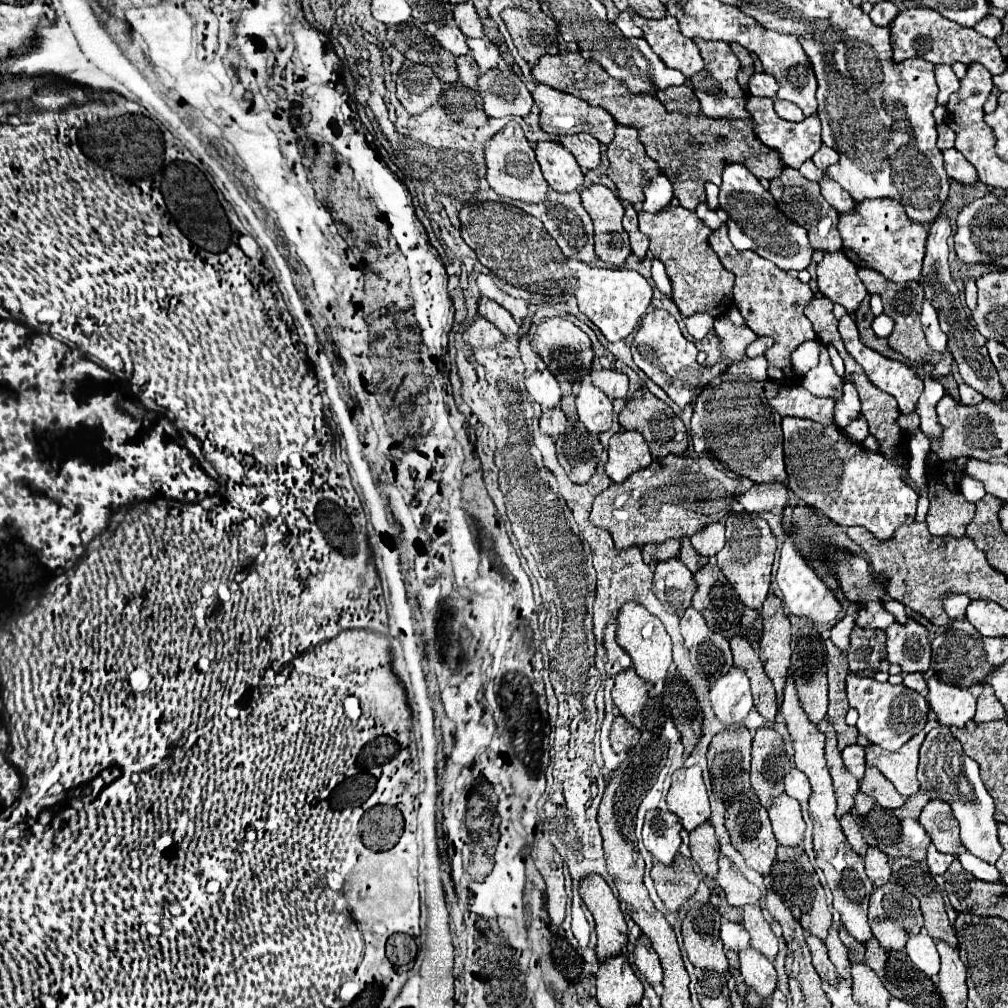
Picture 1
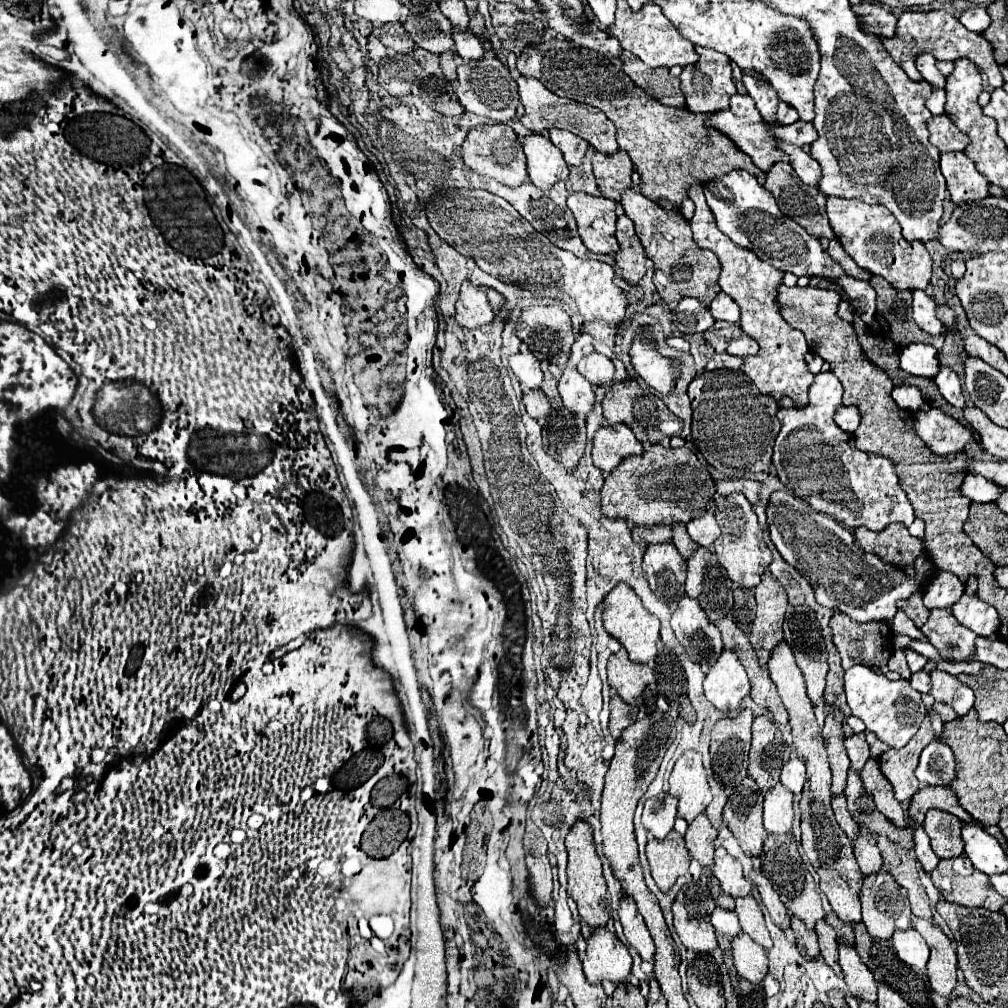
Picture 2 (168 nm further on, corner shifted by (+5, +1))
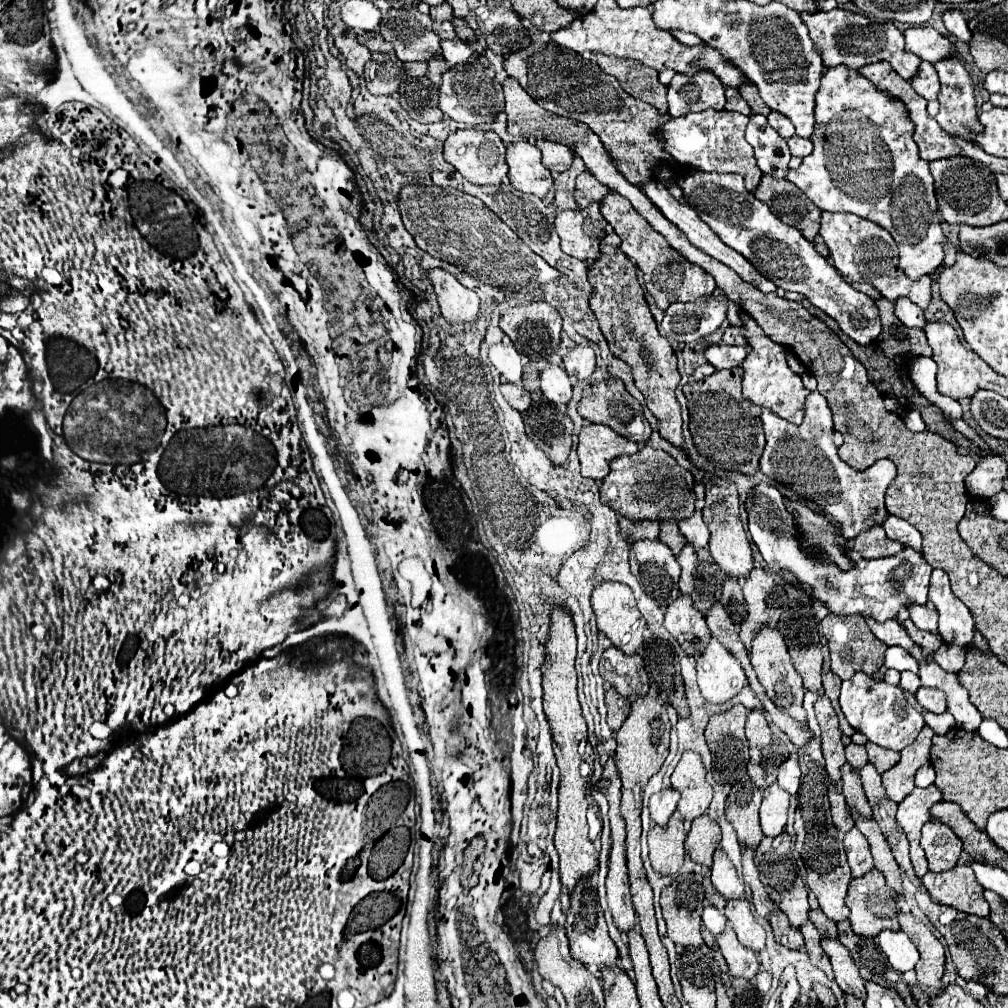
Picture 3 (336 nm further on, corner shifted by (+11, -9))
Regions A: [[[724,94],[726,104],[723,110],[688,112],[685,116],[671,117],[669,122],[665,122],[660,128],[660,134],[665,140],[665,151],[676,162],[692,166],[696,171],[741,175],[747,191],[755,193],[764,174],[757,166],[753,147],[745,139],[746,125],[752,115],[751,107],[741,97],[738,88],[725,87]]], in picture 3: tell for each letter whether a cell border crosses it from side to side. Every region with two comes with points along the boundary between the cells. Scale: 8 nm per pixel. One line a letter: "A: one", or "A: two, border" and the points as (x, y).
A: two, border (723, 109), (741, 111), (749, 116)

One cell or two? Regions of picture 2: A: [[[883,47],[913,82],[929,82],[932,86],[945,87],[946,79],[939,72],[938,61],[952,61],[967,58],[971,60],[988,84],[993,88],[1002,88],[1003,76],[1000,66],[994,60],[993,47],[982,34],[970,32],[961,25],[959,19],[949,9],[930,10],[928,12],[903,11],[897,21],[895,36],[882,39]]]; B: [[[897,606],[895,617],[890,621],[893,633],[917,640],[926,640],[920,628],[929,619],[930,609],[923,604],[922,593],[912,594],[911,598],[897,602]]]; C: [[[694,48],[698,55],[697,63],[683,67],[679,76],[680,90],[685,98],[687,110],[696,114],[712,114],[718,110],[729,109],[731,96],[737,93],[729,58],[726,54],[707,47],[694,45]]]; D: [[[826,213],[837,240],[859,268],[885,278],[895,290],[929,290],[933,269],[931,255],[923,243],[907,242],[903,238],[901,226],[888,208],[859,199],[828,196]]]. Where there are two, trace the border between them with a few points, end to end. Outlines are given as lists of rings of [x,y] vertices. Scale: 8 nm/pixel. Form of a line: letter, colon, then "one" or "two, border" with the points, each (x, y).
A: two, border (937, 61), (927, 52), (921, 53), (914, 60), (915, 67), (924, 80)
B: two, border (897, 609), (900, 609), (919, 629)
C: one
D: one

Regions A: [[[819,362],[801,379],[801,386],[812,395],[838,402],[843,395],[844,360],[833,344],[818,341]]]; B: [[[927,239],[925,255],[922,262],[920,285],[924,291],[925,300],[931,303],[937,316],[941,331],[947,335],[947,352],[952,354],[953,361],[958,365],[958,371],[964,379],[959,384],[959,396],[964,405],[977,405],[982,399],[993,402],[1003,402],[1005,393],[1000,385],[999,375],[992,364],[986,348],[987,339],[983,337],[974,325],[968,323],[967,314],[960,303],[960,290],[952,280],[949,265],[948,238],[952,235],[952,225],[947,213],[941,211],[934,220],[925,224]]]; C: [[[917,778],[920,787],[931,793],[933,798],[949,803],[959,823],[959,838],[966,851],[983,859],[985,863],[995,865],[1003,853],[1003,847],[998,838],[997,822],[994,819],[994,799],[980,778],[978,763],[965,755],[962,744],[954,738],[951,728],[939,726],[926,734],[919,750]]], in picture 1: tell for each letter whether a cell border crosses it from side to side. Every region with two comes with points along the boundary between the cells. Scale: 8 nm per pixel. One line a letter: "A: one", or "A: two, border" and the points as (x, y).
A: two, border (827, 345), (825, 348), (831, 364), (835, 372), (843, 379)
B: two, border (963, 383), (966, 382), (985, 397)
C: one

